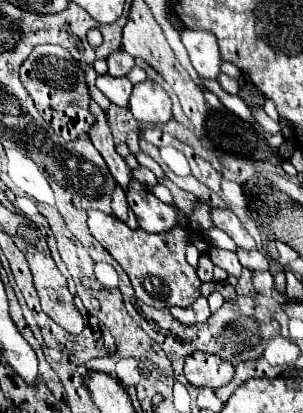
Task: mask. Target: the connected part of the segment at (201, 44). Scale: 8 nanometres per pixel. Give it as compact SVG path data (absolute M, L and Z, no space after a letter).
M183 29L181 31L181 43L185 45L191 65L195 71L205 79L215 79L221 71L221 55L217 47L217 39L209 31L199 29Z

